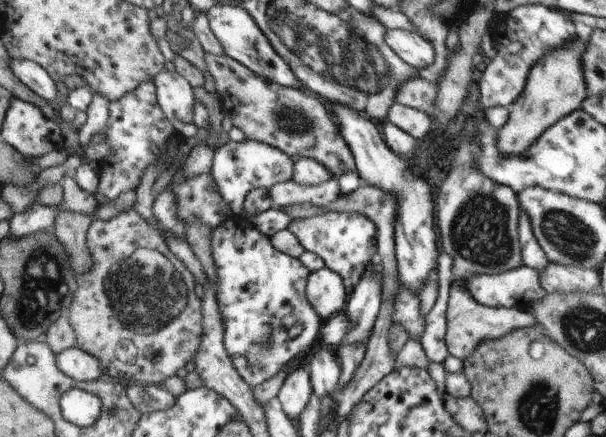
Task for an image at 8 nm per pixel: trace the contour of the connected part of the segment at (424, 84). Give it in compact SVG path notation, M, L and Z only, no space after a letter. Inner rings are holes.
M415 76L397 88L395 103L429 114L437 100L437 89L438 83Z

